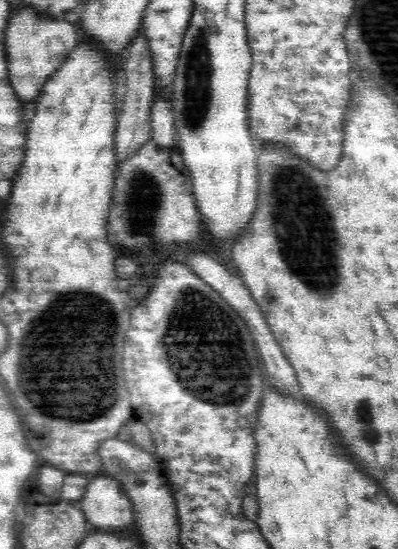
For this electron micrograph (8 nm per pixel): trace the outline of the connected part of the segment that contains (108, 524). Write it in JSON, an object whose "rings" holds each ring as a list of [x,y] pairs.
{"rings":[[[102,473],[89,480],[79,506],[92,529],[102,533],[122,531],[124,527],[132,526],[135,519],[134,509],[131,509],[122,485]]]}

